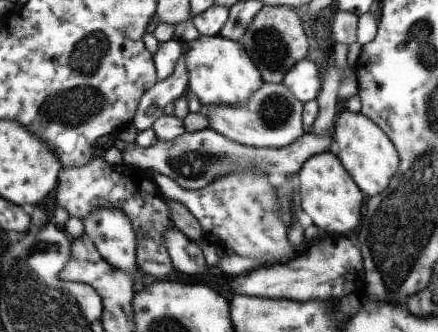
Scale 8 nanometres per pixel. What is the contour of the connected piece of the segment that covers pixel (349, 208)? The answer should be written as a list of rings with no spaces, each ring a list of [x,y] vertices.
[[[324,151],[308,157],[300,171],[294,175],[296,194],[302,212],[310,216],[311,224],[344,237],[352,237],[358,222],[365,197],[354,184],[352,176],[346,172],[334,152]]]

